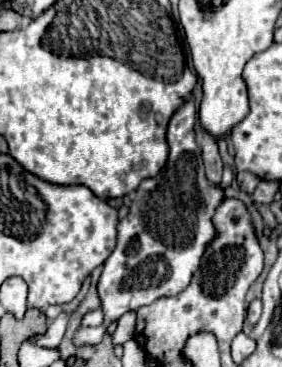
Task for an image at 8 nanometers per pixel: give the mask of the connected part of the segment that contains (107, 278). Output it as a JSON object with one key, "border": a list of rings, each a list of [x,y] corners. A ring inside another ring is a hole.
{"border":[[[187,97],[167,125],[167,165],[159,175],[149,177],[139,185],[129,215],[117,225],[117,247],[105,261],[99,279],[99,297],[105,319],[99,327],[81,325],[73,333],[75,347],[93,347],[101,343],[107,327],[123,313],[151,305],[163,295],[181,293],[197,271],[207,243],[215,239],[211,217],[225,195],[219,185],[211,185],[205,179],[201,151],[193,133],[195,119],[197,111],[193,97]]]}

